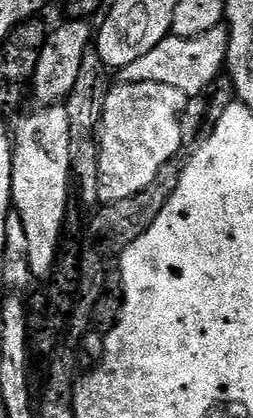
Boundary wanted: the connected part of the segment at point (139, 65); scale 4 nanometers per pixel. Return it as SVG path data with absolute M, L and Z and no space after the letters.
M219 24L197 37L169 35L158 43L158 47L154 47L154 51L146 51L142 59L134 59L134 63L119 70L118 77L123 83L153 81L166 83L166 87L178 87L178 91L189 95L203 94L225 72L227 60L228 31L223 24Z

